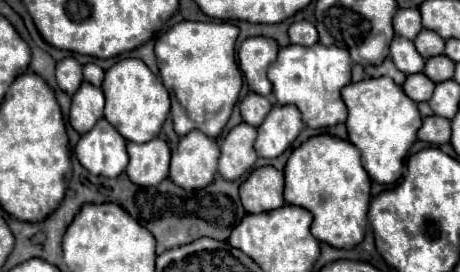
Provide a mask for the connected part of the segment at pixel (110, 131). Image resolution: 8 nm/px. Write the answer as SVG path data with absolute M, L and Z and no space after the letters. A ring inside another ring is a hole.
M100 118L96 126L80 138L74 152L80 164L96 176L116 178L128 166L126 140L106 118Z

